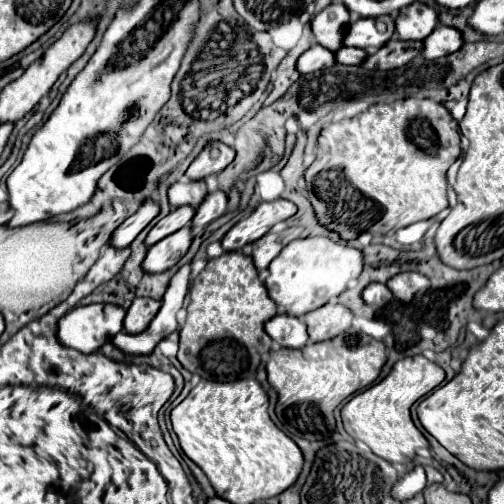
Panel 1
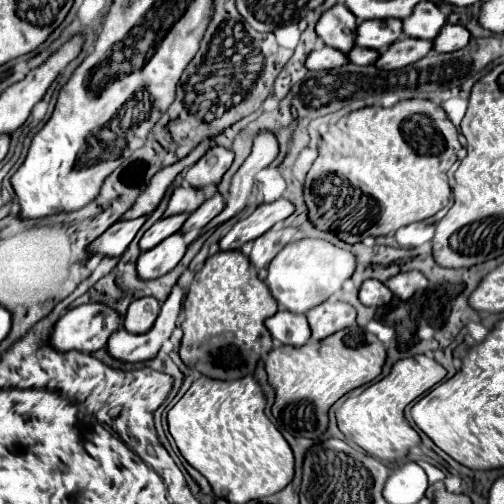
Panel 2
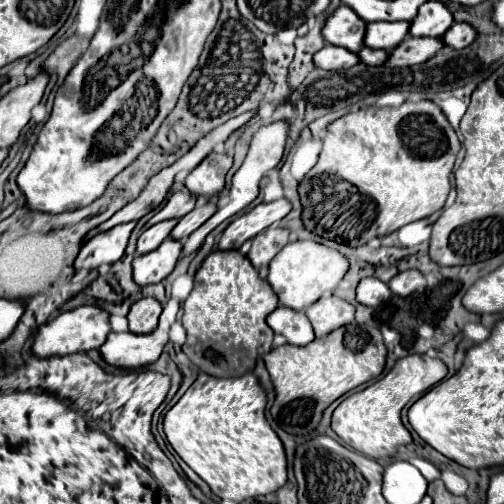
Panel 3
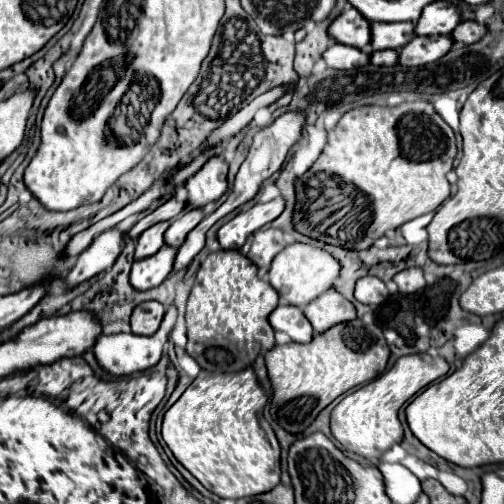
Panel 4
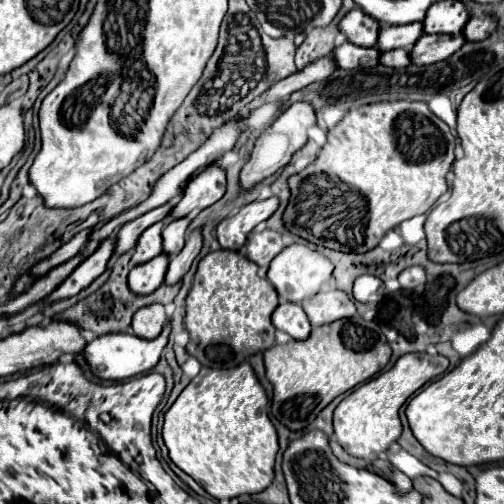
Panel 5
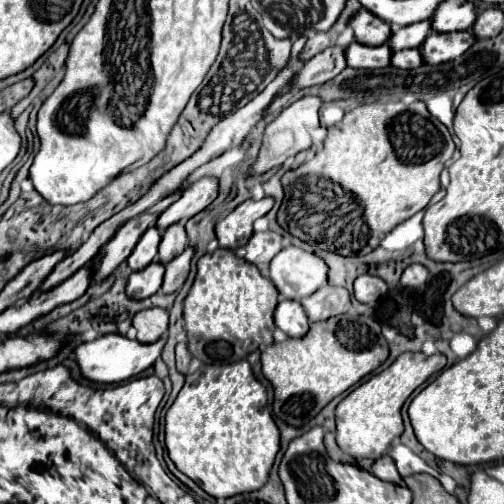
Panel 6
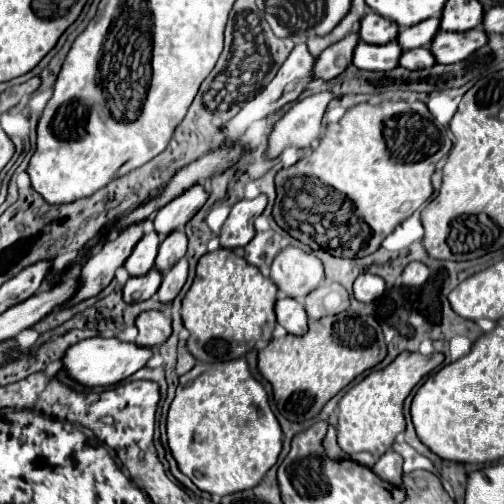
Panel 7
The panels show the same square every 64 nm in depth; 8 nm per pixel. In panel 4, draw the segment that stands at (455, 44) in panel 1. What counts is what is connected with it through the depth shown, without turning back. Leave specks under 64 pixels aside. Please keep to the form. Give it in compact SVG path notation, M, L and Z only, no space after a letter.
M464 20L456 26L456 32L452 32L452 38L462 44L472 44L472 42L478 42L486 32L488 30L484 24L476 22L476 20Z

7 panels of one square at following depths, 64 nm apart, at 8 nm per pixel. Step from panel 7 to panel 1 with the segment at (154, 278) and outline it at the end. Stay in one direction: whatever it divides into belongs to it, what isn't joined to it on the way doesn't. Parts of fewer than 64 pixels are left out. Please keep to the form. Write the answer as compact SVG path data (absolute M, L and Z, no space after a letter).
M188 226L180 228L180 232L174 232L172 236L166 236L164 240L160 240L152 248L148 248L148 254L142 262L142 270L150 272L150 274L166 272L188 252L190 242L192 242L192 236L190 236Z

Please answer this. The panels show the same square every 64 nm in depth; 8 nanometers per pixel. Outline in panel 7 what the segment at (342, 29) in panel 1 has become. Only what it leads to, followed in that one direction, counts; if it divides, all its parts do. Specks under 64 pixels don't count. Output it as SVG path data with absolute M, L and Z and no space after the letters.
M368 12L368 16L364 16L364 22L360 22L360 40L368 44L388 44L396 38L398 26L376 12Z

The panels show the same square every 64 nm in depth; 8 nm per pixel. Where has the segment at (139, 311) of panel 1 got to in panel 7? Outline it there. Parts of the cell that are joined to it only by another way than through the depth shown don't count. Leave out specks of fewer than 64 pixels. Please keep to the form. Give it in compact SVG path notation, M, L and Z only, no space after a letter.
M158 310L142 312L136 318L136 328L138 328L138 338L136 338L138 346L142 346L142 348L158 348L172 334L172 320L170 320L168 314L162 314Z

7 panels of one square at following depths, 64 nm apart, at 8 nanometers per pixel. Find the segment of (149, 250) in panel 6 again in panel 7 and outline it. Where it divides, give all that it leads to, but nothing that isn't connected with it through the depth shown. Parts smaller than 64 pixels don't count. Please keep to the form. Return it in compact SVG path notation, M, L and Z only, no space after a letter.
M156 232L144 234L142 240L134 246L130 258L124 262L124 268L128 270L128 274L130 276L146 276L150 272L150 268L154 266L158 246L160 246L160 236Z

